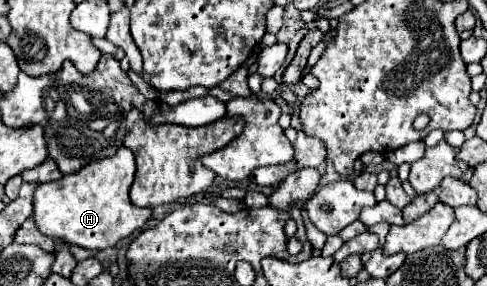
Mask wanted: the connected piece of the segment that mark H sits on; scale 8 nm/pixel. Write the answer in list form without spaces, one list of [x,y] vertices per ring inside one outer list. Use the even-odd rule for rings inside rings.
[[[122,146],[110,158],[90,162],[90,164],[82,166],[80,170],[66,174],[60,180],[40,184],[36,188],[36,194],[34,194],[34,220],[36,220],[38,230],[44,236],[66,240],[68,244],[76,244],[76,246],[82,246],[82,248],[88,248],[88,250],[104,250],[104,248],[114,246],[118,240],[128,238],[134,230],[142,228],[152,218],[152,208],[138,208],[128,198],[130,186],[134,182],[134,172],[136,172],[134,154],[132,154],[130,148]]]

